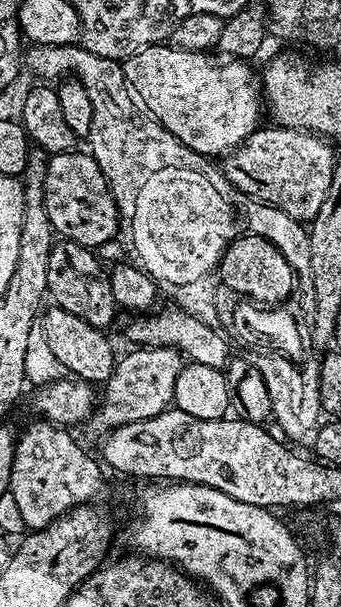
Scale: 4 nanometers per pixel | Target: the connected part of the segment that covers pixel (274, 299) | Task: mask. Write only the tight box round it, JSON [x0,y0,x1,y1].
[217,233,295,306]

